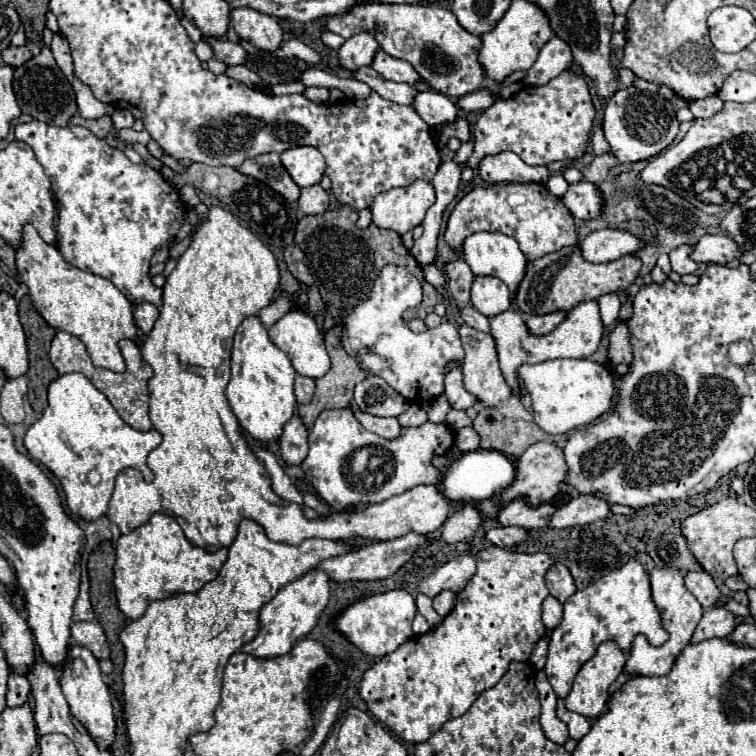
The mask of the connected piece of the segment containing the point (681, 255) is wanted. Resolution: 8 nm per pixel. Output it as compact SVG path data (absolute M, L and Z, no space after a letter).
M680 245L680 247L676 247L676 249L670 251L672 269L678 271L680 275L696 273L696 269L698 269L698 265L690 259L690 253L692 253L692 247L690 245Z

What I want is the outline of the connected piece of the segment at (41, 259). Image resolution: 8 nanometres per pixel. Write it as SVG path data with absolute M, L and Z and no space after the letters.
M26 223L22 229L22 243L16 249L16 269L22 283L26 283L30 289L36 311L46 319L48 325L78 337L86 345L88 355L96 367L104 367L116 373L126 369L118 341L138 341L138 329L132 319L130 301L112 285L112 281L66 263L58 249L42 241L30 223Z

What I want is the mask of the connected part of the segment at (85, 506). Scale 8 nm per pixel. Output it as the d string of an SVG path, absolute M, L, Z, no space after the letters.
M82 373L60 375L50 383L48 407L24 437L30 457L44 463L60 479L66 491L68 509L86 521L94 521L108 511L114 479L122 469L134 467L142 471L148 483L154 479L154 473L146 465L146 457L160 441L162 435L156 429L138 431L126 425L106 395Z

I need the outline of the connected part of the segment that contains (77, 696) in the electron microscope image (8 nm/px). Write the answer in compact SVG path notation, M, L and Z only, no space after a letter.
M72 645L68 651L68 659L64 661L60 669L60 687L68 699L70 713L88 729L90 737L96 741L100 751L110 749L116 735L116 717L112 709L110 689L102 679L102 673L98 669L98 659L84 647Z

